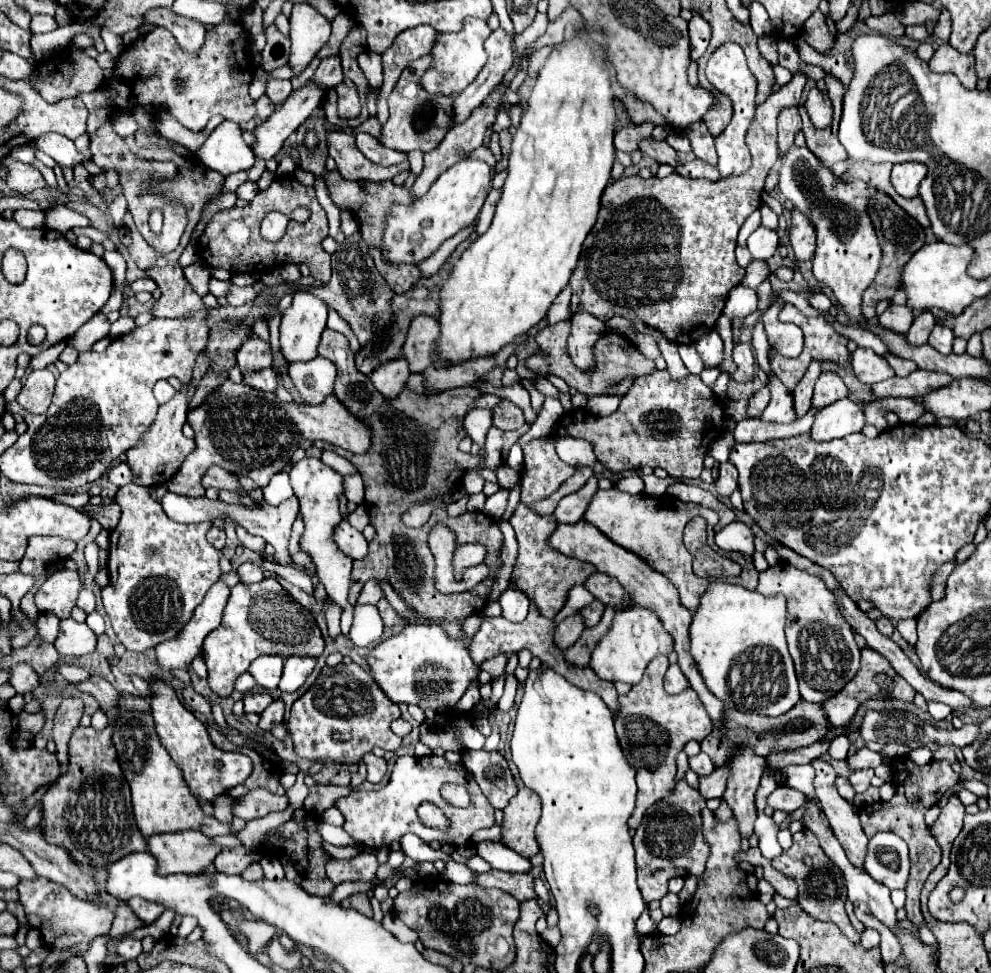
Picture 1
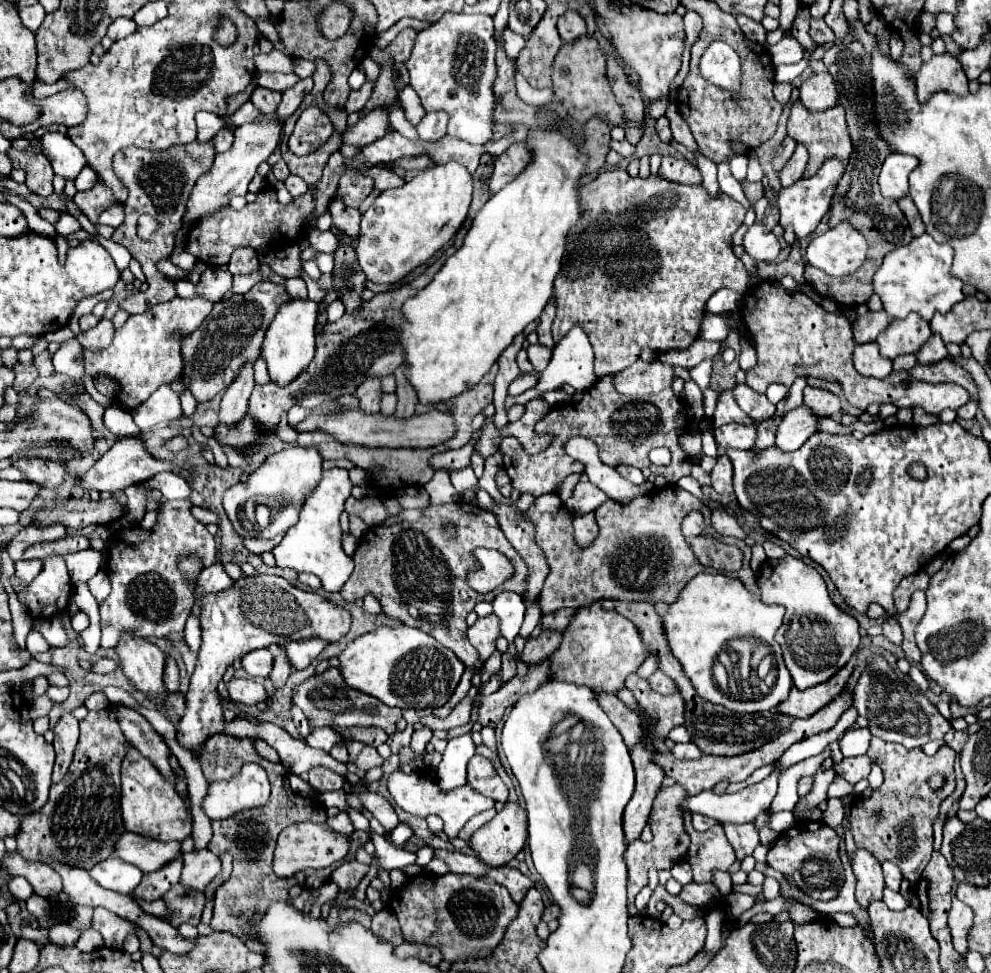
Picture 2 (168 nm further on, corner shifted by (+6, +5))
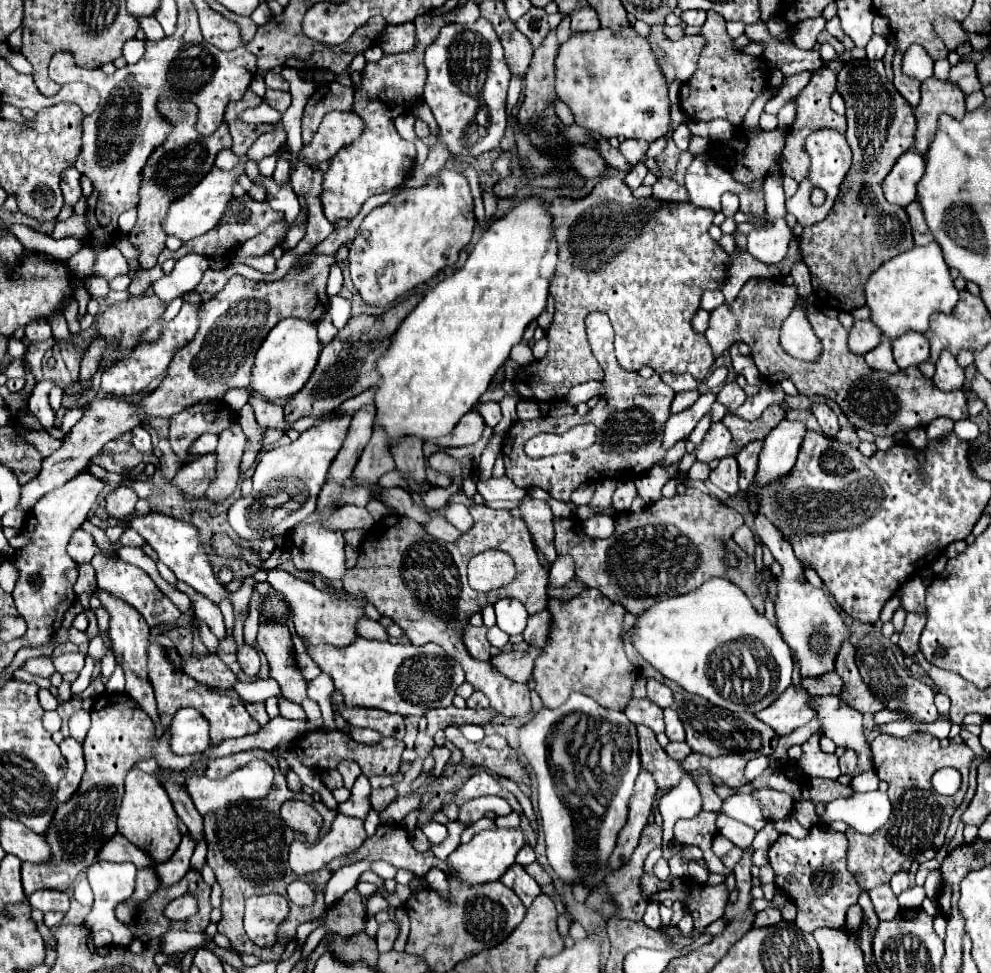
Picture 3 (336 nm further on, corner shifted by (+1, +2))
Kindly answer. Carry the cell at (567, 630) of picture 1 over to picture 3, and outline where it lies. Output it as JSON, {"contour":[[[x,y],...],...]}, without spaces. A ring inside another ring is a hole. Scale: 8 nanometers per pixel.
{"contour":[[[530,648],[526,652],[500,652],[490,662],[506,678],[514,682],[528,682],[538,654],[540,654],[540,648]]]}

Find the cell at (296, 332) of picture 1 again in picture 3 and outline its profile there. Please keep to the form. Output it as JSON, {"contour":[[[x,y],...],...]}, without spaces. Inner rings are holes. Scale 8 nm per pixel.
{"contour":[[[286,318],[284,322],[278,322],[276,330],[272,330],[268,334],[268,338],[264,338],[260,350],[256,352],[254,366],[252,366],[252,382],[244,390],[240,390],[240,388],[228,390],[228,394],[224,394],[224,400],[234,410],[240,410],[246,404],[246,400],[250,398],[252,392],[262,394],[270,402],[290,398],[312,376],[312,370],[318,362],[320,350],[322,350],[322,344],[316,336],[316,324],[300,322],[296,318]]]}

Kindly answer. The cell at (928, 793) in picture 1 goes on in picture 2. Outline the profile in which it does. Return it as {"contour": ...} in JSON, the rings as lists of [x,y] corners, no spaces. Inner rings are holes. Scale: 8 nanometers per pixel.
{"contour":[[[871,739],[867,749],[867,757],[883,769],[885,781],[873,791],[869,799],[853,801],[851,807],[851,833],[855,837],[857,847],[865,847],[869,851],[877,851],[877,859],[889,859],[897,863],[903,877],[909,883],[915,883],[933,853],[933,827],[931,821],[939,813],[939,803],[955,789],[955,751],[943,745],[933,757],[923,755],[921,749],[905,749],[899,743],[887,743],[883,739]],[[935,773],[945,777],[945,785],[941,789],[929,787],[929,777]]]}

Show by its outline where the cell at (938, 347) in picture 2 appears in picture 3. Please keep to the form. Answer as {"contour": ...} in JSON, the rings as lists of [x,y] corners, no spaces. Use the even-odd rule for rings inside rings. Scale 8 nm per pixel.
{"contour":[[[944,350],[944,354],[940,354],[940,360],[936,362],[936,374],[934,374],[934,384],[940,390],[960,390],[962,382],[964,382],[964,370],[958,366],[956,358]]]}

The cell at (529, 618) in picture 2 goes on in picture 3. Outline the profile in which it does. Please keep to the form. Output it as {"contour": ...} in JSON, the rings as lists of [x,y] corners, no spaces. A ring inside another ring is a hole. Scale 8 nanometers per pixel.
{"contour":[[[556,556],[552,568],[550,568],[550,584],[554,588],[560,588],[568,584],[574,578],[574,562],[568,556]]]}

